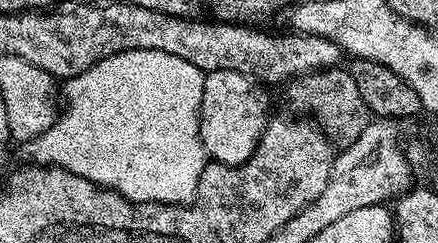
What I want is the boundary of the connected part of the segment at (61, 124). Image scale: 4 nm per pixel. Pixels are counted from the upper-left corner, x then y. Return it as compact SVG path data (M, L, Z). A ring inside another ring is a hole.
M150 49L123 51L106 57L90 69L62 83L62 110L50 129L23 144L33 164L60 167L72 175L109 191L116 191L131 203L187 205L196 198L198 181L206 166L200 140L200 110L205 72L190 61Z

